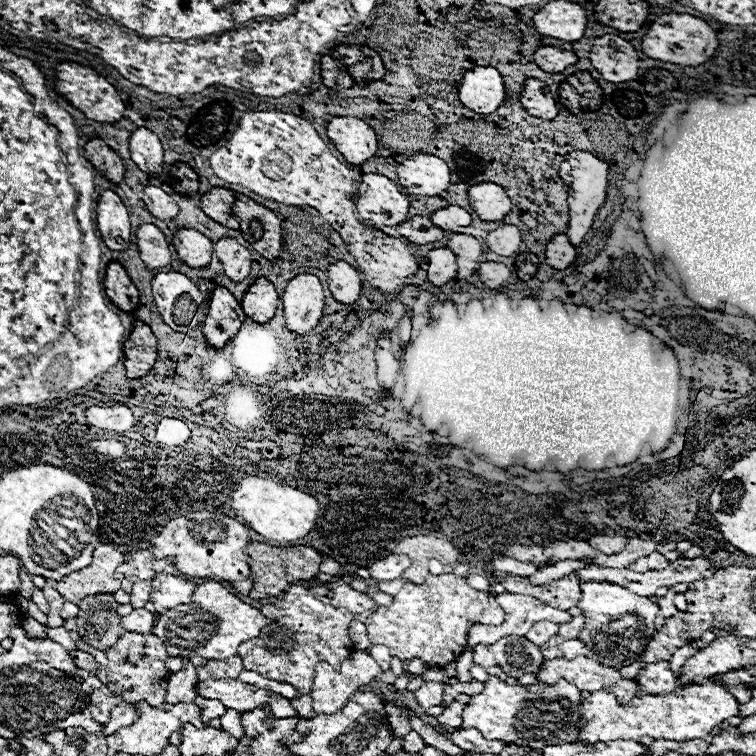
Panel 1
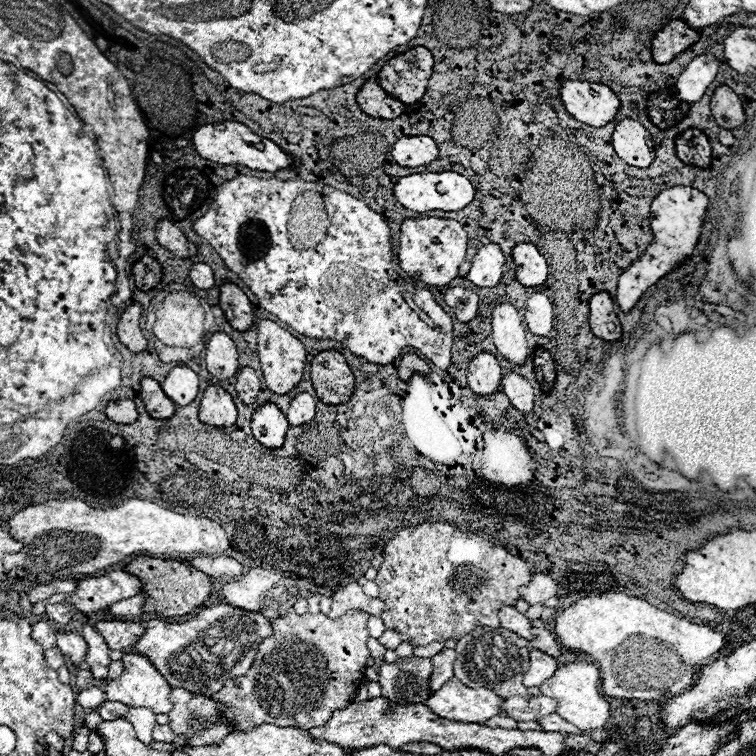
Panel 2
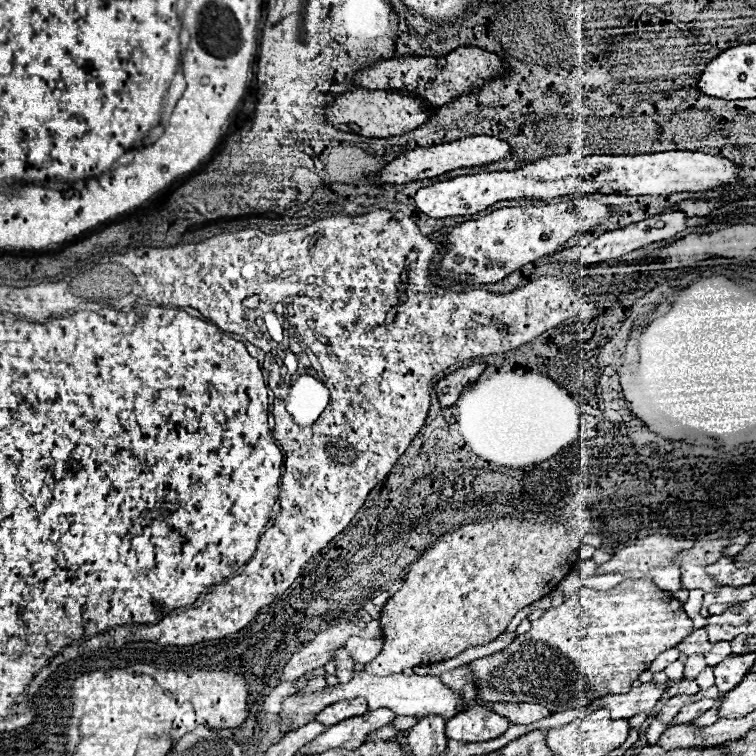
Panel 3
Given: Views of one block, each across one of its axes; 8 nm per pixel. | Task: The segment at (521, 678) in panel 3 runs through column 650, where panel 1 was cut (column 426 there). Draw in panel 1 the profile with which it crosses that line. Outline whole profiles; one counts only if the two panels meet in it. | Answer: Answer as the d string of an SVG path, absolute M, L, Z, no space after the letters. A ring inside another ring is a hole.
M442 574L442 576L430 576L420 586L406 582L402 586L402 590L394 596L392 606L374 610L366 618L364 624L366 624L366 632L368 632L370 642L388 646L392 656L398 656L400 660L422 658L428 666L444 668L444 664L454 662L466 650L466 634L468 634L468 628L472 624L496 624L498 626L498 624L502 624L502 620L504 620L504 612L492 594L470 588L462 576Z

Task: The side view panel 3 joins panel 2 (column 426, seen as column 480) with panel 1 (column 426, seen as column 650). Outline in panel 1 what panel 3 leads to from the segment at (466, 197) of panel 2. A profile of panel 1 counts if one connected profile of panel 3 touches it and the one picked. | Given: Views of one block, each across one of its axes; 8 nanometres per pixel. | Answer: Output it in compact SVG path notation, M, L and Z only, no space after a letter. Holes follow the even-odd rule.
M416 154L396 166L398 182L420 196L440 196L450 184L450 168L432 154Z

